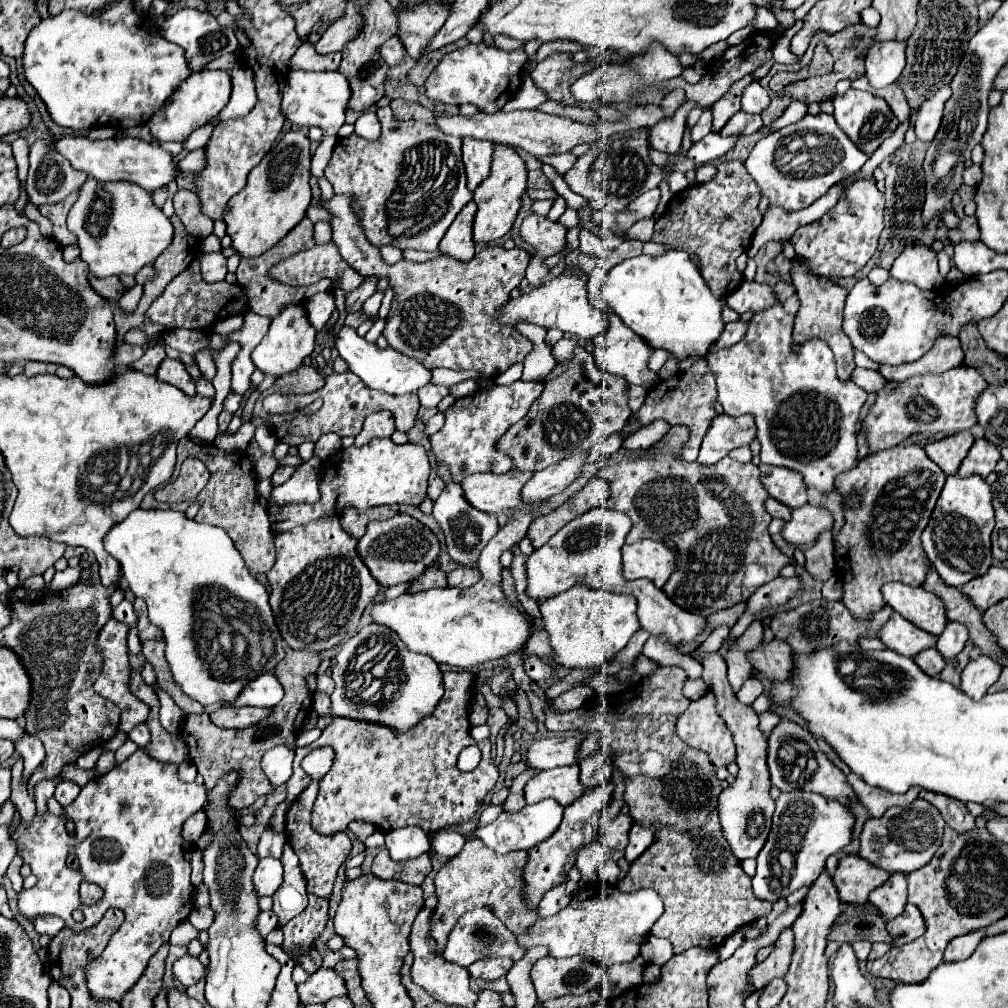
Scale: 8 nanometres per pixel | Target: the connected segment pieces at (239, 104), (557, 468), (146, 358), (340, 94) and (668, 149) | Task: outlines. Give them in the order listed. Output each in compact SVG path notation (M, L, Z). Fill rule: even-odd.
M235 62L231 70L231 80L233 80L233 92L229 104L219 112L221 122L247 116L253 110L253 104L257 102L255 80L253 72L249 72L249 66L245 66L243 62Z
M577 452L549 468L543 468L541 472L535 472L533 478L523 488L523 500L547 500L549 496L561 494L577 476L581 476L583 464L587 460L589 452Z
M163 344L149 346L149 348L145 350L143 358L137 360L135 364L131 364L131 368L141 370L141 372L145 372L145 374L155 374L155 370L159 368L159 364L161 364L161 360L163 360L165 356L167 356L167 354L165 354L165 346L163 346Z
M295 70L289 72L287 84L283 90L283 104L281 110L285 118L289 118L297 126L319 126L325 132L325 140L321 140L317 152L313 154L311 162L311 174L315 178L323 178L323 170L331 158L333 146L337 140L333 140L333 132L337 132L343 122L345 122L345 112L347 112L347 102L349 102L349 82L341 72L305 72L305 70Z
M686 101L673 118L665 118L659 120L653 128L651 128L651 146L659 152L665 154L677 154L681 148L681 138L683 138L683 130L685 130L685 118L697 105L693 101Z

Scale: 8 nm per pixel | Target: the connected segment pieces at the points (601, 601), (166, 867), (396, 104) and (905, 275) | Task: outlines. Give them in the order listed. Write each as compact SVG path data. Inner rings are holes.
M577 584L563 594L541 602L541 618L549 632L555 662L567 668L605 668L639 630L637 600L631 594L611 594Z
M139 750L137 754L129 756L123 764L115 766L109 774L93 778L81 788L81 794L77 800L65 808L67 818L73 820L75 832L65 830L65 822L59 816L45 814L45 816L35 816L35 820L27 826L21 822L15 832L15 840L19 846L19 852L23 856L23 862L27 862L37 876L37 884L31 890L19 892L19 912L27 920L35 920L37 916L59 916L65 920L69 928L89 928L95 922L101 920L103 912L107 908L121 908L125 912L125 922L121 928L111 936L107 948L99 958L95 958L89 968L85 968L87 976L87 986L91 996L95 998L111 998L111 1000L121 1000L123 994L141 978L141 974L147 968L149 958L157 952L157 948L169 940L171 930L187 920L191 914L193 906L191 896L193 896L193 886L191 886L191 862L187 858L185 840L181 838L181 826L183 822L193 816L197 810L203 808L207 802L207 792L203 786L195 782L181 782L177 786L175 778L175 766L155 762L151 760L145 750ZM123 796L147 796L147 800L123 800ZM75 852L79 858L79 868L69 868L65 864L67 854ZM81 882L95 882L103 888L103 898L95 906L83 906L79 902L79 884ZM73 910L83 910L83 922L73 922L71 912Z
M397 98L389 106L393 108L393 114L397 118L401 118L401 120L411 120L411 118L421 120L421 122L433 120L433 112L429 108L425 108L425 106L421 106L419 102L407 102L403 98Z
M909 244L895 258L891 276L901 282L911 282L921 290L937 290L943 282L937 268L937 252L925 244Z

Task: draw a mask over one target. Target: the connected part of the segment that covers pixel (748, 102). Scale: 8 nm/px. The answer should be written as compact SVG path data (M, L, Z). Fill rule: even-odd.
M755 80L753 84L749 84L749 86L743 90L741 110L751 112L751 114L761 114L761 112L769 106L769 102L771 102L771 98L769 98L767 90L761 88L759 82Z

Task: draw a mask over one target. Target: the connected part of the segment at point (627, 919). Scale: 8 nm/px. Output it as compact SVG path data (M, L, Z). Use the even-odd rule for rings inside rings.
M605 884L587 886L573 896L567 908L559 910L555 916L539 918L533 928L529 928L529 932L515 938L517 944L521 944L525 950L533 946L545 946L555 958L581 954L609 968L617 962L631 962L639 956L643 938L661 914L663 902L651 888L641 888L637 892L619 892L617 888L609 888Z

